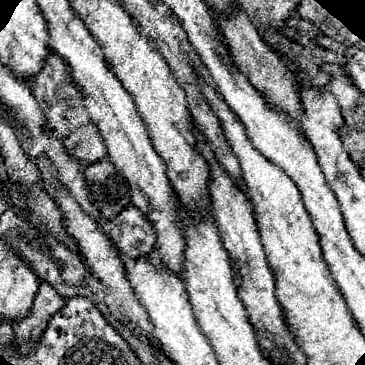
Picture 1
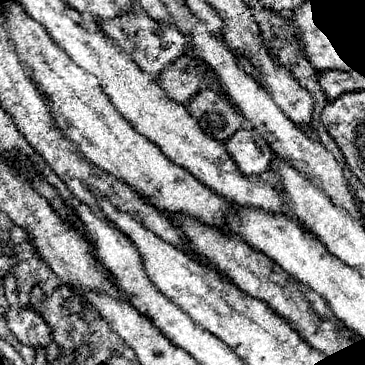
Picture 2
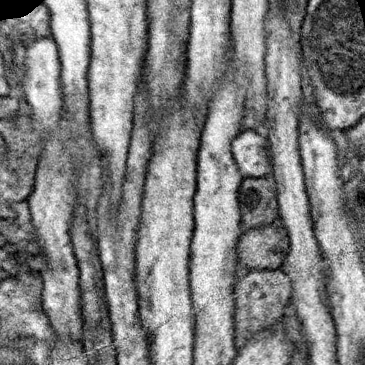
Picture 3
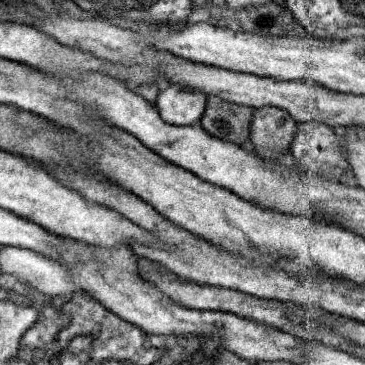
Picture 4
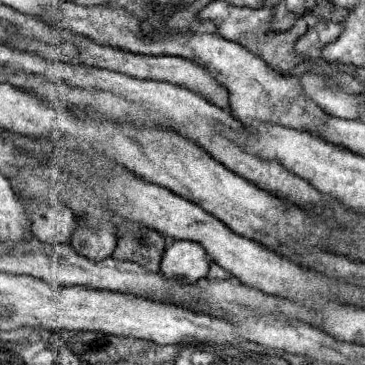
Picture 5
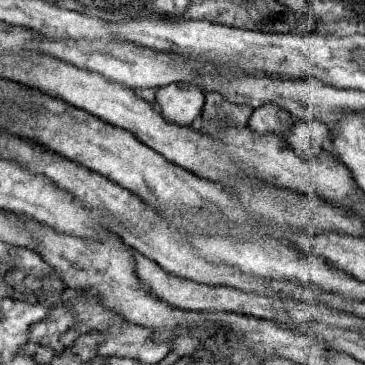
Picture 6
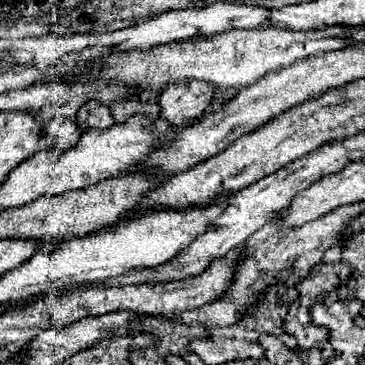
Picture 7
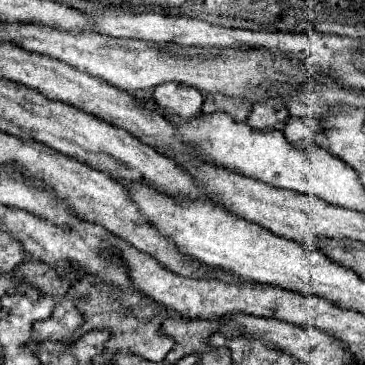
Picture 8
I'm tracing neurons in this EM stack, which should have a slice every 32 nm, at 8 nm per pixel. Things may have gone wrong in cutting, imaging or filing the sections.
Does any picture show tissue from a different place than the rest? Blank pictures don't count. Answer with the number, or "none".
none

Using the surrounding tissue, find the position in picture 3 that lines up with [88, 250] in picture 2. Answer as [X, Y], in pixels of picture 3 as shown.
[69, 203]

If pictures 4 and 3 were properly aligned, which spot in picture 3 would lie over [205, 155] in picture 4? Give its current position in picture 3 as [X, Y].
[218, 192]

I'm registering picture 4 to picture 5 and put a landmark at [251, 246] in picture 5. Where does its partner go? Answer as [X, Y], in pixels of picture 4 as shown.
[114, 119]

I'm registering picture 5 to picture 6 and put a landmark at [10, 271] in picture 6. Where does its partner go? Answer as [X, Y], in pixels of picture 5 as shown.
[355, 94]

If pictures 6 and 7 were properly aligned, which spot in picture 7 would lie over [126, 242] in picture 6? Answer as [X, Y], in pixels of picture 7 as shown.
[238, 244]

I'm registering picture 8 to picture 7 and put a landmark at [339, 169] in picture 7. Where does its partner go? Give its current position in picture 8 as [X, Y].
[25, 171]

